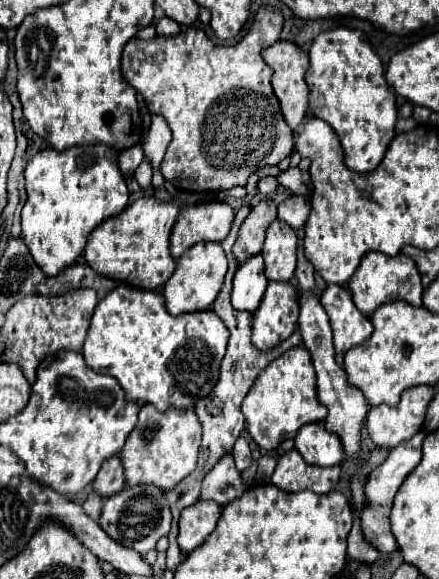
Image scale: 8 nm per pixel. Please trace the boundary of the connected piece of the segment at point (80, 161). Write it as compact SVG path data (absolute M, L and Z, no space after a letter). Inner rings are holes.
M98 142L80 144L64 152L58 152L52 148L40 150L28 162L24 176L26 176L28 200L22 208L22 238L28 244L30 254L34 256L34 262L42 268L42 272L46 272L46 276L56 276L58 272L74 264L78 256L84 252L88 234L104 220L118 216L128 204L126 180L118 168L118 152L114 152L114 148L106 144L98 144Z

